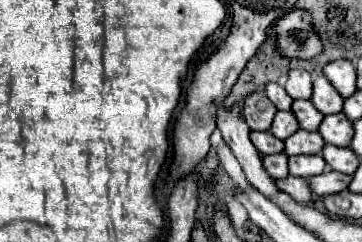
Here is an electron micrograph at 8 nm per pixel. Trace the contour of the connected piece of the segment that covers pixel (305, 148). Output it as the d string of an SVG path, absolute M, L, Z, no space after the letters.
M298 130L284 142L284 154L286 156L298 156L298 154L318 154L324 146L324 140L318 132L306 132Z

